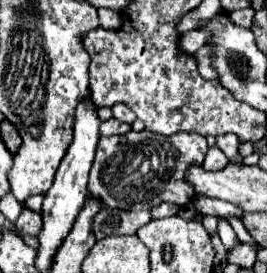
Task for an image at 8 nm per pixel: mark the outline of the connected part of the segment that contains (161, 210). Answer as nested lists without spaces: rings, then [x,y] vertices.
[[[159,204],[159,206],[155,206],[153,210],[151,210],[151,218],[153,220],[157,220],[157,218],[167,218],[167,216],[173,216],[173,214],[177,214],[177,206],[173,206],[173,204]]]

